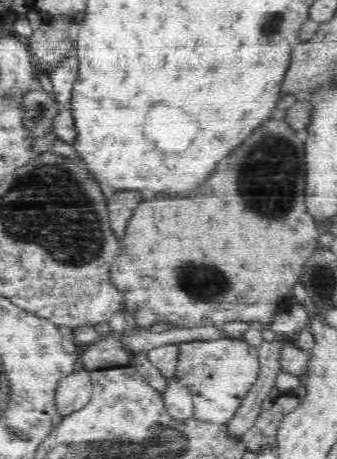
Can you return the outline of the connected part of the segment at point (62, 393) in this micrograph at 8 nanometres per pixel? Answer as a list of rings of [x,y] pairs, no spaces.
[[[85,368],[64,376],[58,383],[55,406],[63,417],[83,408],[92,398],[91,371]]]

